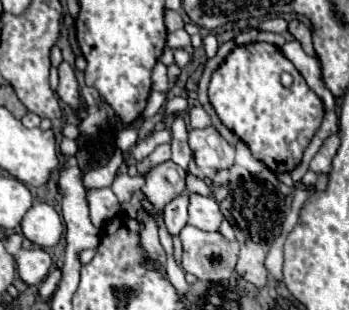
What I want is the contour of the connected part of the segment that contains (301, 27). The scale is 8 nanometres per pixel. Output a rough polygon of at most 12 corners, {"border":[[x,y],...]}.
{"border":[[299,19],[289,21],[289,31],[301,41],[307,55],[317,57],[311,29]]}

